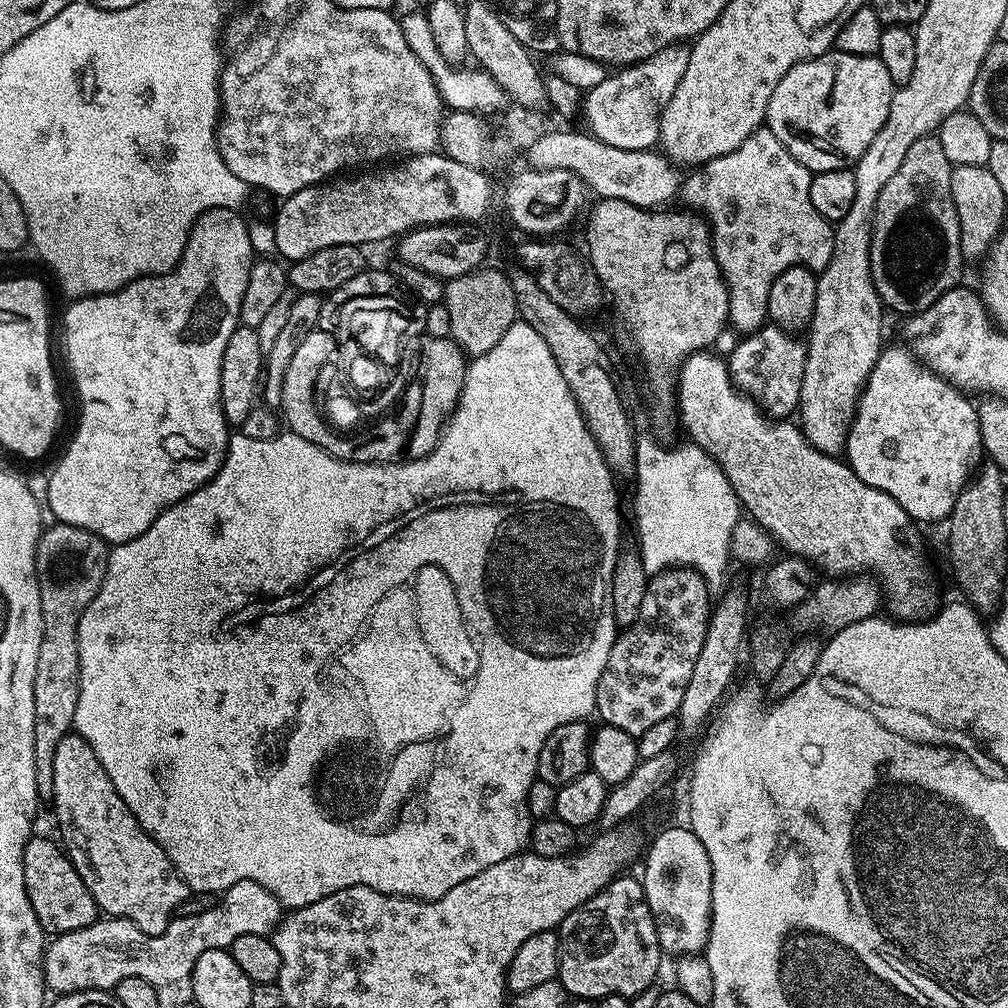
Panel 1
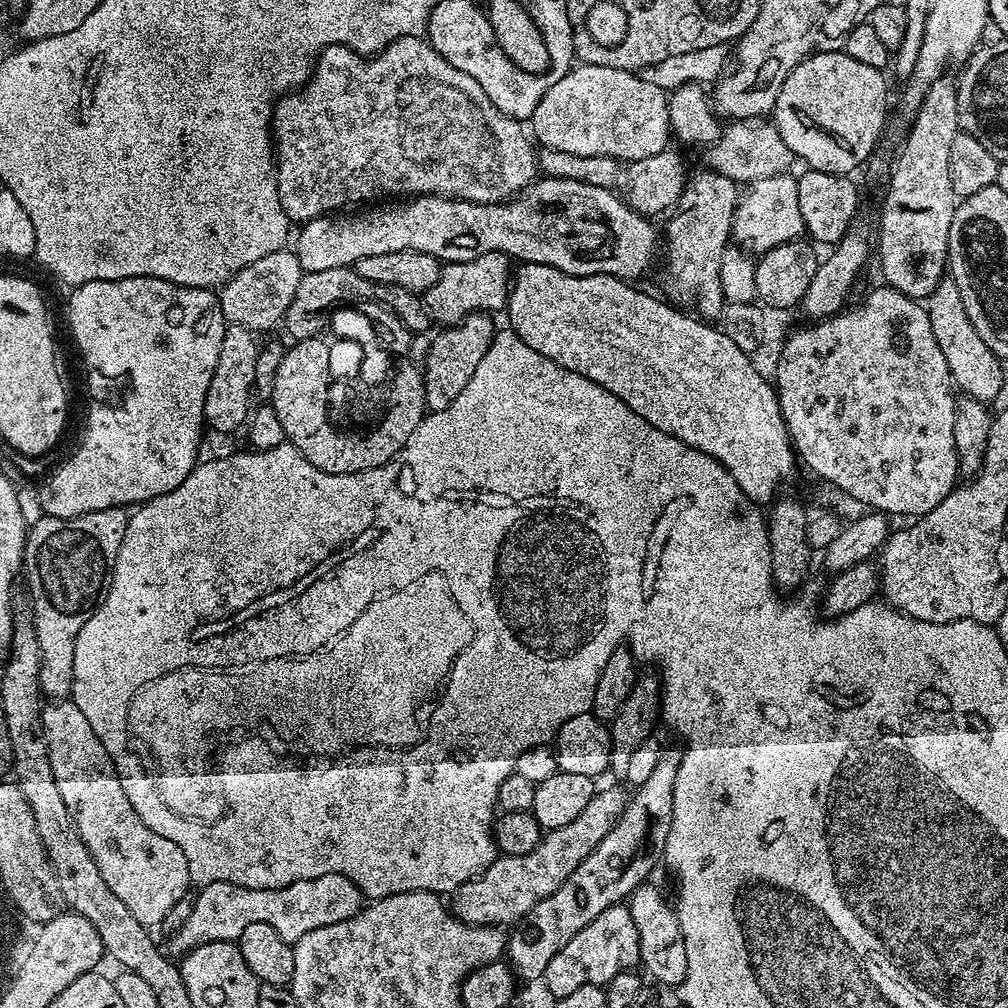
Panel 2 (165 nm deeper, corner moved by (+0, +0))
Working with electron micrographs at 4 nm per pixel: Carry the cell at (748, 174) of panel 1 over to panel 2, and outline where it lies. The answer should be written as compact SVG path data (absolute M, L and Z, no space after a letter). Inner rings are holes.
M783 172L770 178L762 178L758 182L747 185L739 193L732 219L732 240L735 247L743 249L748 254L759 254L774 250L774 246L782 246L791 240L799 240L805 235L804 223L802 222L802 210L798 210L798 186L797 177Z

